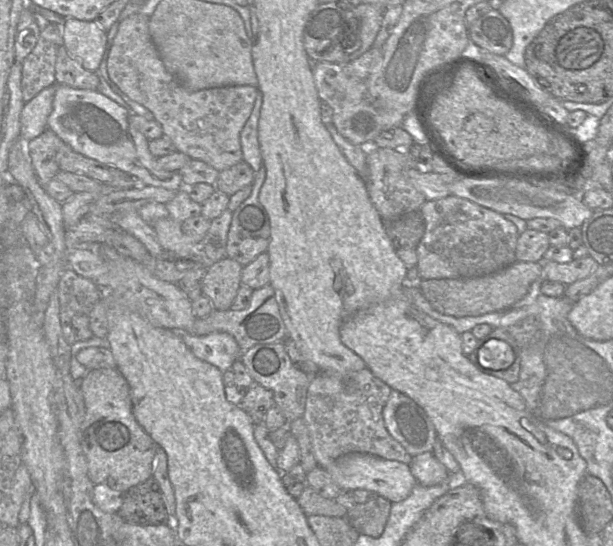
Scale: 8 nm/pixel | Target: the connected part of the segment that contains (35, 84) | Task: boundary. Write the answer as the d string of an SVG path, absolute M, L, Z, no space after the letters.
M49 23L42 27L38 41L22 64L22 95L25 103L32 100L38 93L56 84L56 59L60 46L64 46L61 26Z

